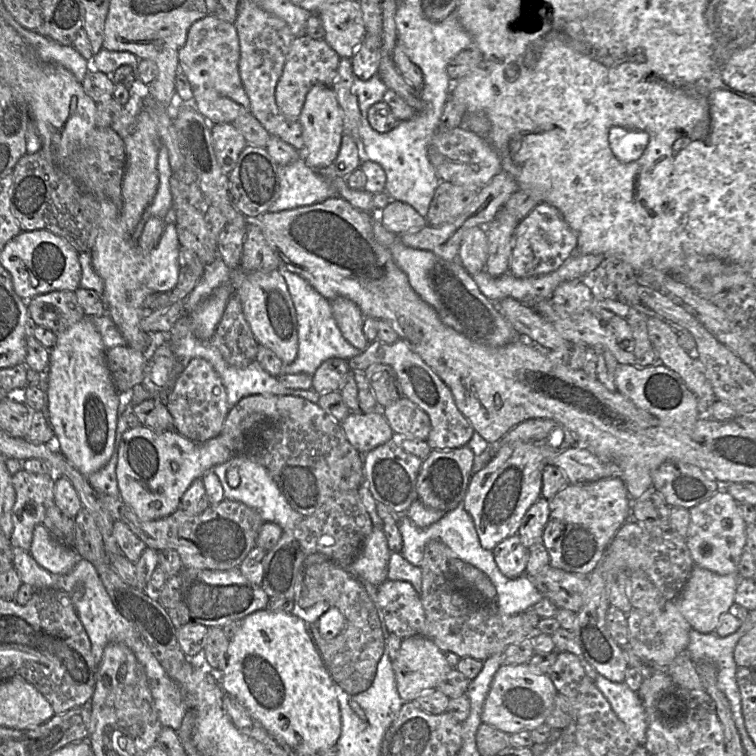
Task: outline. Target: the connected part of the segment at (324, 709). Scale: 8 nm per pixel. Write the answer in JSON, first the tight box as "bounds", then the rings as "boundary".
{"bounds":[215,608,341,752],"boundary":[[[264,608],[258,610],[241,620],[241,626],[235,636],[230,640],[229,647],[226,653],[226,666],[221,671],[215,671],[219,678],[219,683],[224,692],[234,697],[240,702],[249,714],[257,720],[265,730],[281,744],[294,750],[298,747],[308,747],[309,749],[318,752],[322,748],[333,746],[341,733],[341,715],[334,689],[334,685],[328,675],[327,668],[322,658],[320,657],[320,649],[316,645],[312,635],[310,634],[306,623],[301,618],[292,613],[274,612]]]}

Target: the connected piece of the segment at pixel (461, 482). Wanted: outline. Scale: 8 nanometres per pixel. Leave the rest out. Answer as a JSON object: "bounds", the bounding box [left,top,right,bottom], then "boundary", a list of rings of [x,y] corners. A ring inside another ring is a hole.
{"bounds":[417,446,475,513],"boundary":[[[464,446],[449,451],[432,450],[431,453],[422,460],[422,464],[417,476],[417,494],[425,506],[446,513],[454,510],[464,501],[470,478],[475,455],[473,451]]]}

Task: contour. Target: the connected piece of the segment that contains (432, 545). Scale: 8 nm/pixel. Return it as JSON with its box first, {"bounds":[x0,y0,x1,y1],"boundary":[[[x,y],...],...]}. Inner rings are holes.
{"bounds":[421,540,535,661],"boundary":[[[431,540],[424,549],[421,562],[421,601],[426,615],[424,636],[432,640],[443,652],[454,652],[459,657],[472,657],[485,661],[497,653],[527,637],[533,637],[535,630],[525,620],[523,614],[502,617],[497,613],[497,591],[489,577],[466,563],[442,541]],[[460,576],[474,586],[490,601],[485,606],[468,606],[468,601],[452,590],[449,578]]]}

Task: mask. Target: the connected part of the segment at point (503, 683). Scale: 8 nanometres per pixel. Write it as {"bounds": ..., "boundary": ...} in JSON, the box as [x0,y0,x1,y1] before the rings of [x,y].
{"bounds":[481,662,558,735],"boundary":[[[528,662],[523,664],[504,663],[497,670],[490,685],[490,689],[483,704],[481,721],[509,735],[523,730],[532,731],[545,723],[547,716],[553,708],[557,693],[558,691],[548,674],[533,668]]]}

